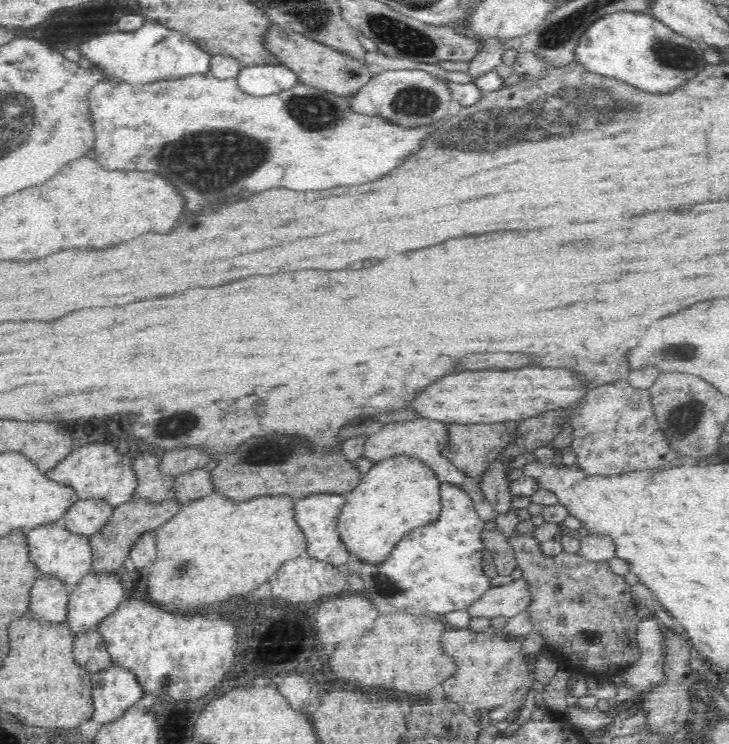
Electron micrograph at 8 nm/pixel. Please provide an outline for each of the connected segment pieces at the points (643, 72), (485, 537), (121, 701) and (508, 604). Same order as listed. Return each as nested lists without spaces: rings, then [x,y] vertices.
[[[620,10],[602,15],[586,28],[574,48],[574,60],[588,72],[656,93],[670,92],[694,78],[707,65],[703,51],[703,46],[675,33],[649,12]]]
[[[500,528],[481,532],[483,544],[492,552],[493,563],[497,568],[497,574],[508,576],[517,567],[517,558],[513,549],[512,541],[500,531]]]
[[[112,664],[106,670],[96,672],[92,675],[91,683],[94,705],[92,719],[101,725],[104,722],[110,722],[111,719],[118,718],[128,706],[132,706],[134,702],[138,702],[145,695],[138,677],[129,668],[119,664]]]
[[[522,578],[513,580],[503,586],[492,587],[484,593],[482,598],[472,603],[468,608],[471,618],[504,617],[509,620],[528,609],[531,603],[529,584]]]

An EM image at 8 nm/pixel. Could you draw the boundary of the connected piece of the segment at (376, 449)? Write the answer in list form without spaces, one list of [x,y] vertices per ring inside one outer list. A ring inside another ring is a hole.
[[[424,417],[416,420],[405,420],[397,422],[393,420],[390,424],[382,427],[376,434],[372,434],[364,446],[363,455],[372,463],[380,462],[384,458],[390,458],[396,454],[410,454],[422,459],[437,475],[443,483],[452,483],[465,490],[475,504],[479,517],[484,521],[491,521],[498,516],[492,503],[487,500],[485,494],[476,483],[474,477],[468,476],[465,472],[458,470],[452,461],[445,457],[444,450],[448,446],[449,430],[444,422],[433,421]]]

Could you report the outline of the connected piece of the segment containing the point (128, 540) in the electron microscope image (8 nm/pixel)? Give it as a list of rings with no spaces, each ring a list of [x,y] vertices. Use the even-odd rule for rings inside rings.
[[[172,496],[162,502],[153,502],[150,498],[130,498],[122,502],[120,506],[113,508],[112,516],[108,522],[96,532],[89,536],[90,546],[93,550],[93,570],[112,570],[123,573],[124,561],[129,557],[134,542],[138,536],[142,536],[146,530],[155,530],[164,522],[170,520],[180,510],[181,503]]]

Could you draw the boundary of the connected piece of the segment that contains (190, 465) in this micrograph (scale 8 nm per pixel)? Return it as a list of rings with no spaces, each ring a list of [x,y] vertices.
[[[178,448],[164,452],[161,470],[177,476],[186,470],[202,468],[212,460],[212,456],[204,448]]]

